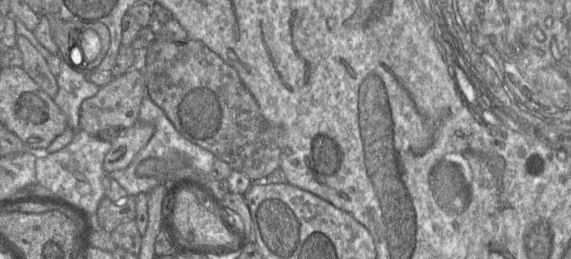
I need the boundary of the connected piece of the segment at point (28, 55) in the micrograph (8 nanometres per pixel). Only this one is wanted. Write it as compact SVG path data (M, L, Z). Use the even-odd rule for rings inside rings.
M24 36L16 37L16 47L22 54L22 68L47 93L54 98L58 92L56 76L50 71L46 59Z

